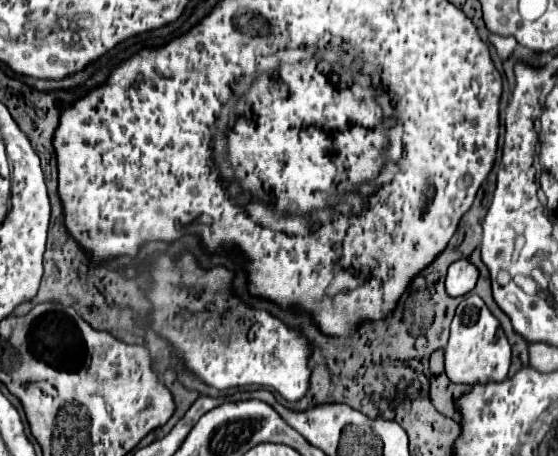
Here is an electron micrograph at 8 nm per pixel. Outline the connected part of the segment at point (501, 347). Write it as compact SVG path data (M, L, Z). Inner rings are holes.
M475 293L467 295L455 313L451 323L451 337L445 347L445 371L453 383L487 383L487 381L503 381L507 377L511 365L511 345L499 325L499 321L491 315L483 299Z

